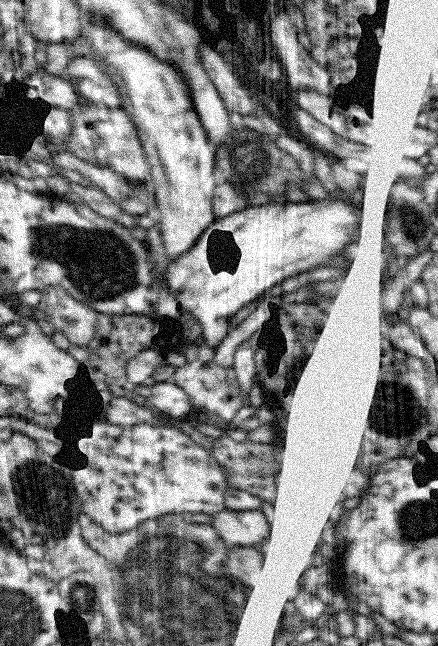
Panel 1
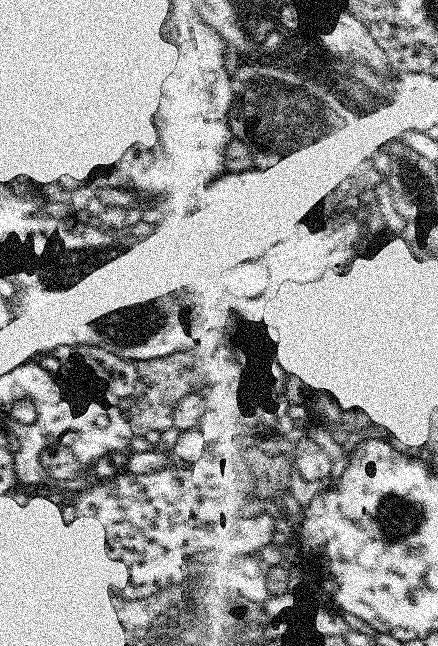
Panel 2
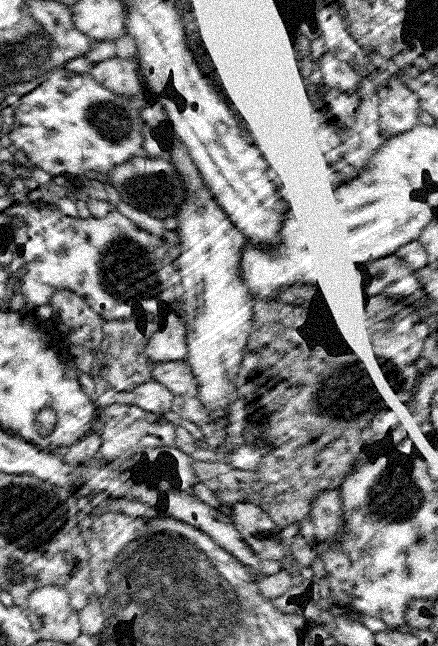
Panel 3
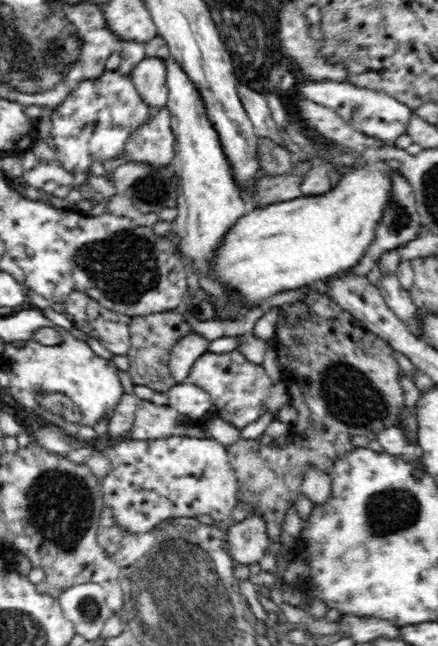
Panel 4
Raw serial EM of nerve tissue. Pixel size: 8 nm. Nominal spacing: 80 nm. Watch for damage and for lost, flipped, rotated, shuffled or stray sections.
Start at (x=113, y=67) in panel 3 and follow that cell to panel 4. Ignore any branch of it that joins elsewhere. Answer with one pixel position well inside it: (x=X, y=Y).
(x=151, y=78)

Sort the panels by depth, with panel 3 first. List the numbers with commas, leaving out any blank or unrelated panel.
3, 4, 1, 2

